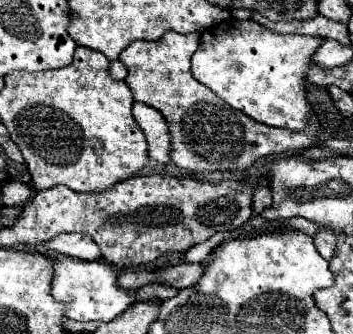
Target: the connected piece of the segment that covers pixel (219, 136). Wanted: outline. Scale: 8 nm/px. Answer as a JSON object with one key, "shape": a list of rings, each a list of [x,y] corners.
{"shape":[[[171,31],[159,41],[135,41],[119,57],[129,71],[125,83],[129,85],[135,101],[143,101],[163,113],[171,133],[171,161],[175,165],[197,173],[243,171],[263,157],[289,155],[313,145],[321,129],[315,111],[311,111],[311,119],[303,131],[277,129],[245,117],[191,75],[191,57],[197,47],[199,33],[181,35]]]}

